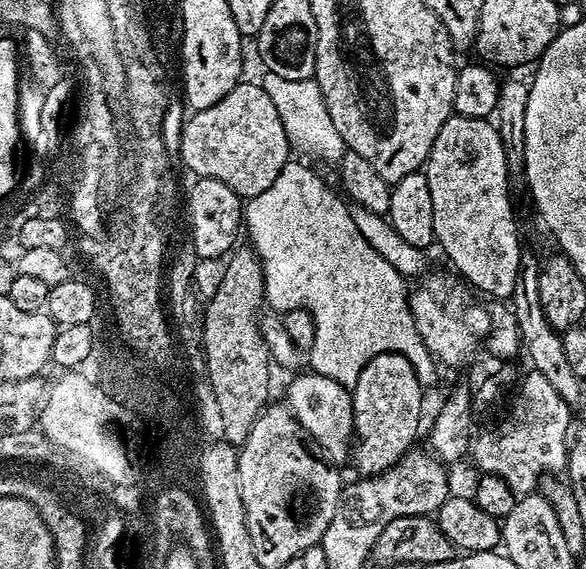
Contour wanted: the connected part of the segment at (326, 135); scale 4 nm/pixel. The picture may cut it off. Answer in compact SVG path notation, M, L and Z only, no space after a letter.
M265 72L262 84L266 95L270 95L274 107L278 107L278 119L282 119L282 127L288 136L289 146L293 150L301 149L304 153L313 153L316 157L321 157L324 161L339 162L340 156L346 152L346 146L342 135L338 135L338 130L334 128L333 121L330 120L330 111L326 111L326 99L314 79L282 79L282 75L274 75Z

